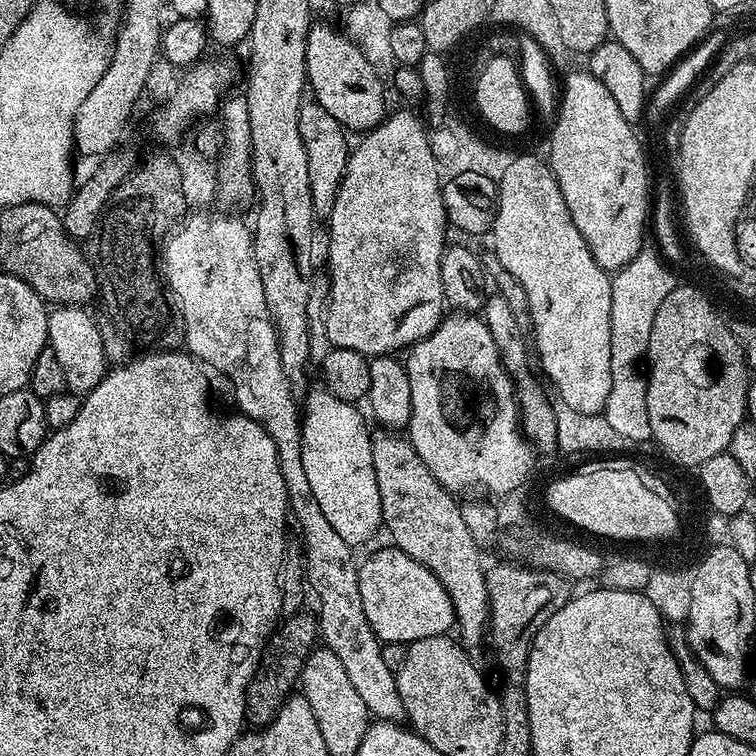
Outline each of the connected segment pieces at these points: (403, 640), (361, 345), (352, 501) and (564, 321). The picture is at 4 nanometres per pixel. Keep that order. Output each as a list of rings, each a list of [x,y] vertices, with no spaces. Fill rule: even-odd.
[[[395,546],[390,548],[377,548],[371,553],[365,564],[359,565],[360,593],[362,594],[362,610],[366,612],[366,622],[374,630],[374,634],[384,644],[413,644],[415,640],[430,638],[431,636],[442,636],[451,629],[454,624],[454,613],[450,594],[438,582],[438,578],[426,566],[414,562],[401,548]]]
[[[396,112],[385,115],[384,121],[377,128],[369,128],[359,137],[360,145],[353,147],[348,153],[348,167],[343,172],[340,188],[334,198],[333,212],[326,220],[328,226],[328,269],[326,275],[329,280],[329,317],[327,319],[326,334],[333,348],[358,350],[358,354],[369,358],[374,356],[391,356],[403,353],[405,350],[426,339],[433,330],[440,325],[446,315],[446,301],[442,290],[442,254],[446,247],[444,235],[450,232],[448,215],[444,209],[444,190],[442,187],[441,169],[431,152],[428,140],[428,130],[425,121],[412,112]]]
[[[313,387],[302,400],[302,466],[314,498],[318,502],[322,515],[334,526],[334,531],[342,537],[342,542],[349,546],[367,545],[372,537],[382,528],[382,502],[378,498],[378,478],[374,478],[374,454],[372,453],[372,432],[364,421],[356,404],[342,402],[334,398],[327,388]]]
[[[517,155],[512,164],[510,164],[510,168],[506,170],[506,174],[498,181],[496,220],[492,223],[490,233],[492,244],[490,244],[490,248],[491,251],[496,252],[502,266],[522,284],[522,289],[526,290],[530,318],[532,319],[531,331],[534,335],[536,334],[534,352],[535,355],[536,352],[540,355],[540,364],[544,367],[545,374],[548,375],[549,380],[560,394],[558,395],[559,399],[566,406],[580,411],[584,415],[603,413],[606,398],[610,398],[610,382],[612,381],[612,375],[610,374],[610,294],[612,293],[612,276],[605,272],[602,266],[598,266],[598,262],[594,262],[594,254],[590,254],[590,246],[586,246],[586,238],[582,238],[582,234],[578,234],[578,226],[574,226],[574,218],[570,218],[570,210],[566,210],[562,190],[558,186],[556,177],[552,174],[551,167],[541,157],[540,160],[536,156]]]

